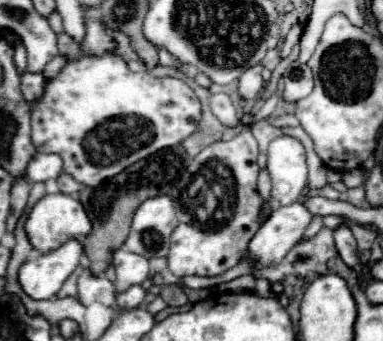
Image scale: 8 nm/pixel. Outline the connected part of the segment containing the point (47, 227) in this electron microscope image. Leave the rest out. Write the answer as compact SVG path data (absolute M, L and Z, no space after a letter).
M52 194L52 196L44 196L30 212L30 218L26 220L26 232L28 238L32 242L32 246L40 252L50 252L54 248L58 248L62 242L70 240L70 238L84 238L86 234L90 234L92 230L92 222L86 216L84 206L80 204L78 198L68 196L68 194Z

